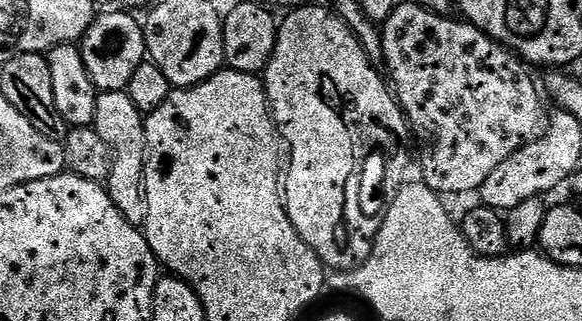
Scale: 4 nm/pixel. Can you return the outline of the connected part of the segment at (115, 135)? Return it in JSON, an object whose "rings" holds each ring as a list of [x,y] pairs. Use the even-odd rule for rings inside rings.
{"rings":[[[127,92],[99,93],[95,98],[95,124],[97,135],[105,139],[111,152],[111,170],[105,182],[107,194],[113,199],[117,211],[131,225],[147,224],[147,200],[143,194],[143,164],[147,158],[147,131],[144,114],[129,99]]]}

